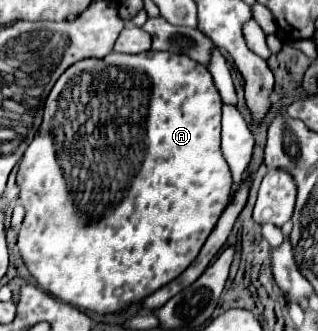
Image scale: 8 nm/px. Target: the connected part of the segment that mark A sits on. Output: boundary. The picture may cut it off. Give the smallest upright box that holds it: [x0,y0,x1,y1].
[17,50,231,314]

